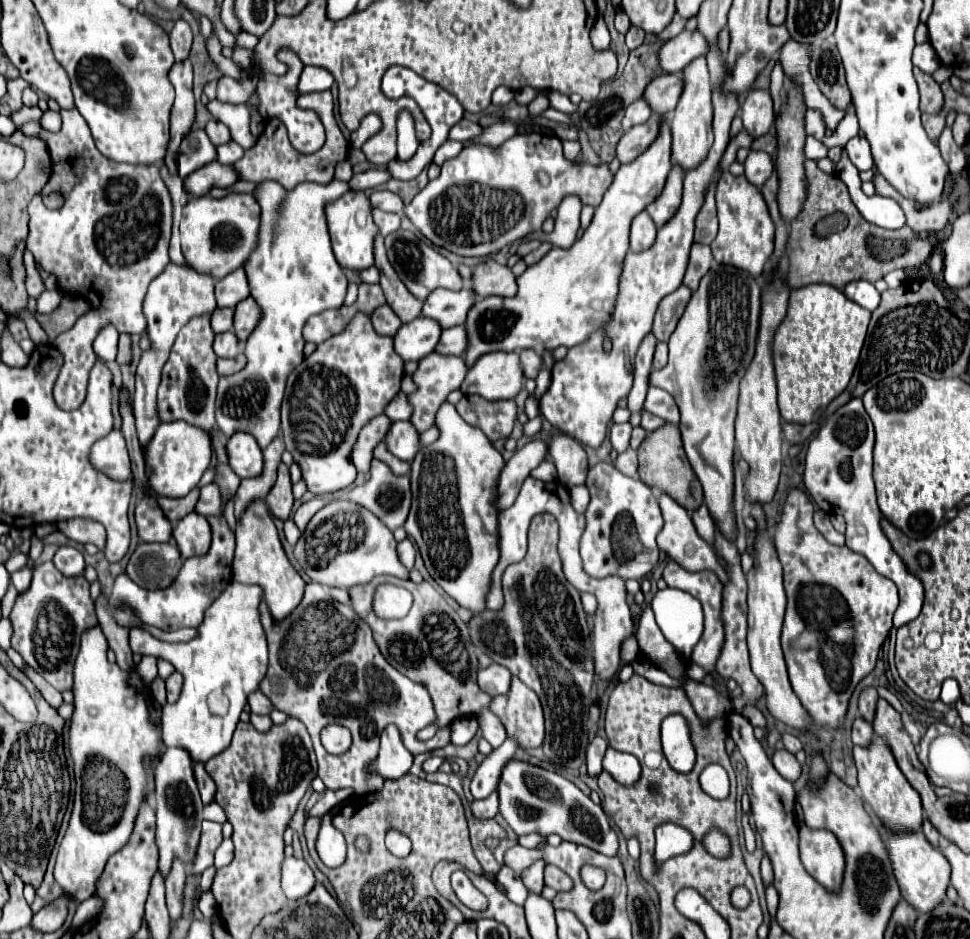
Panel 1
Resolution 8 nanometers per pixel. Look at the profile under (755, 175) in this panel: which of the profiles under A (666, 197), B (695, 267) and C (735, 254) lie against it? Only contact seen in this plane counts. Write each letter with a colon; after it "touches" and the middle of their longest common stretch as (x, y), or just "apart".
A: apart
B: apart
C: touches (750, 182)

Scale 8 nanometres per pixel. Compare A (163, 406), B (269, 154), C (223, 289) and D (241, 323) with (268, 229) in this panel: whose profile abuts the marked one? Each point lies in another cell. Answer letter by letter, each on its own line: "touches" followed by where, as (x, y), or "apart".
A: touches (215, 402)
B: touches (296, 185)
C: touches (247, 280)
D: touches (259, 318)

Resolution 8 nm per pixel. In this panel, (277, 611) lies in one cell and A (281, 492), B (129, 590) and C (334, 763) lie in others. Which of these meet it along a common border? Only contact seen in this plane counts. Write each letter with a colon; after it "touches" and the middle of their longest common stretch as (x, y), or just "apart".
A: touches (268, 507)
B: touches (233, 556)
C: touches (289, 612)

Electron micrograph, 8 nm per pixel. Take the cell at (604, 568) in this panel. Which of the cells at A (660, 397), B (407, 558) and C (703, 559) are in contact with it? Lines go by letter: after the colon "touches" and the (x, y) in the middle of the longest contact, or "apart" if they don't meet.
A: apart
B: apart
C: touches (662, 525)

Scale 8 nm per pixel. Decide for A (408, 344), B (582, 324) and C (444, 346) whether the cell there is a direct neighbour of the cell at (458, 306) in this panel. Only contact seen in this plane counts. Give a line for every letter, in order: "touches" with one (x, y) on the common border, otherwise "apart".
A: touches (433, 319)
B: touches (468, 311)
C: touches (453, 326)

